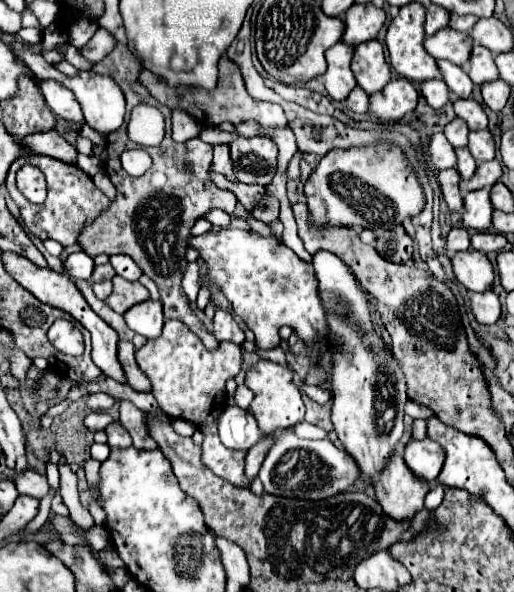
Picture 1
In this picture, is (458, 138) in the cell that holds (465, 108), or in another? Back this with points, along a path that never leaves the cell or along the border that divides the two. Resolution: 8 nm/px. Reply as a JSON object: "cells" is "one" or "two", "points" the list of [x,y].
{"cells":"two","points":[[457,116],[460,119],[463,119],[468,124],[468,127],[471,130]]}

